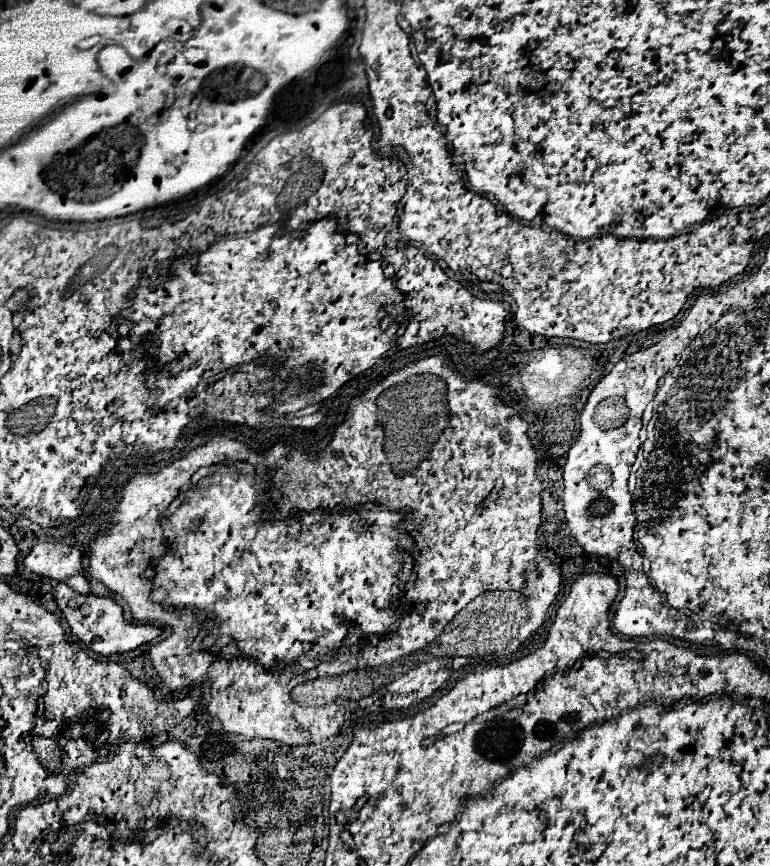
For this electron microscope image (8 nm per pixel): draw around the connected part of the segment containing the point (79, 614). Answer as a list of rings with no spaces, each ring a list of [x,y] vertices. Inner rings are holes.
[[[58,584],[54,588],[54,598],[58,602],[58,608],[66,616],[66,622],[72,628],[72,634],[76,634],[90,650],[96,654],[108,656],[108,654],[124,654],[130,650],[136,650],[142,644],[152,642],[162,634],[162,628],[150,626],[150,624],[132,624],[124,618],[124,610],[120,604],[116,604],[112,598],[100,598],[100,596],[84,596],[68,588],[66,584]]]

